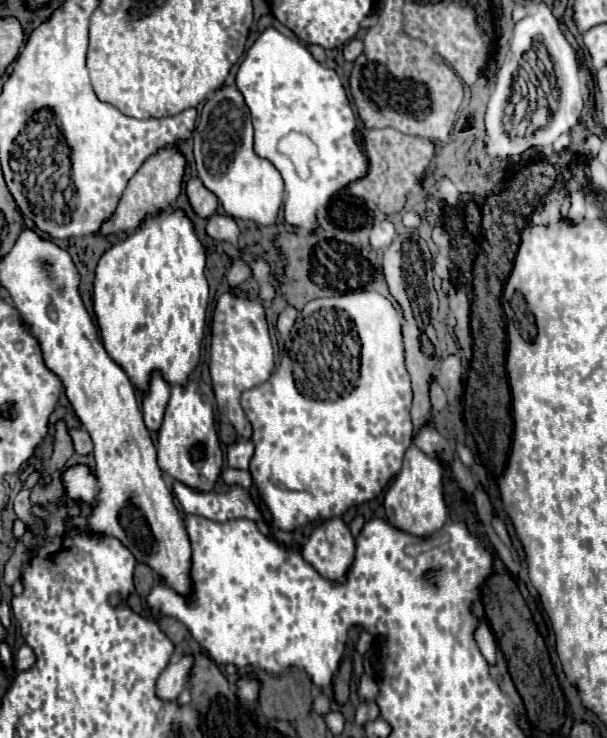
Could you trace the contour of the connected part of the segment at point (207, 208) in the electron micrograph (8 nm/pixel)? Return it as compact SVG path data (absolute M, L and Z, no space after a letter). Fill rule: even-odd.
M199 177L189 179L185 191L187 191L189 203L191 203L191 207L193 207L193 211L195 211L197 217L201 217L201 219L209 219L209 217L217 211L217 207L219 207L219 199L217 199L209 189L205 189L205 185L201 183Z

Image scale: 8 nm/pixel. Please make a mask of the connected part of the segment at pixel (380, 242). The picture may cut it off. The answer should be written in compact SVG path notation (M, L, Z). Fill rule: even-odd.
M379 221L373 225L371 229L371 245L373 249L379 249L379 247L389 247L389 243L393 241L395 237L395 229L393 229L393 223L391 221Z

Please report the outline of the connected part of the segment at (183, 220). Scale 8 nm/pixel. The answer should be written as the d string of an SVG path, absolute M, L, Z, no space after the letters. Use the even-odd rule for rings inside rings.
M167 211L157 217L147 217L137 231L133 231L125 241L113 245L99 259L93 311L101 341L109 357L127 373L141 393L149 389L151 373L157 369L169 385L187 385L189 375L199 363L207 303L209 285L205 279L205 249L183 211Z

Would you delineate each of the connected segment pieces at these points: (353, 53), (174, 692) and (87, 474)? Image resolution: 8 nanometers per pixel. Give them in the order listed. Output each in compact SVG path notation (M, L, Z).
M351 39L351 41L343 47L343 55L345 55L347 61L355 61L361 53L363 53L363 41L361 41L361 39Z
M189 651L173 659L157 679L157 697L161 701L175 701L177 695L187 687L191 667L193 667L193 657L189 655Z
M77 463L77 465L63 469L61 483L63 483L63 491L65 491L67 499L71 499L75 503L87 503L87 505L97 503L101 483L95 477L95 473L91 471L91 467Z

